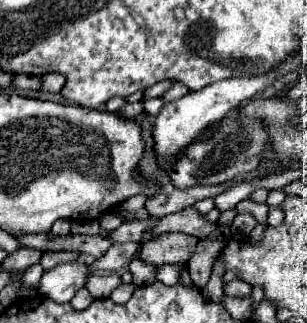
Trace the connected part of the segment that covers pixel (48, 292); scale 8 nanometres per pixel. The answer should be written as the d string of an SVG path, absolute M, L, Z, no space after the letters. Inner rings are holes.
M68 262L52 268L50 272L44 272L40 280L40 294L54 300L56 304L70 302L72 296L84 286L88 276L88 266L82 262Z

